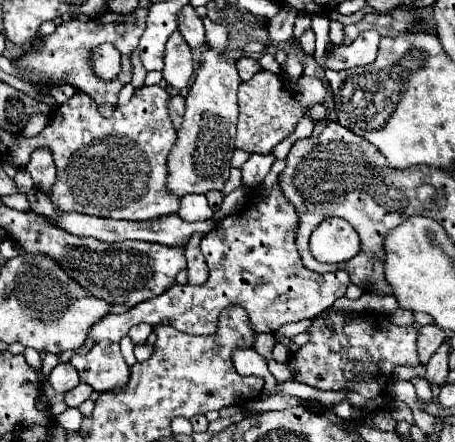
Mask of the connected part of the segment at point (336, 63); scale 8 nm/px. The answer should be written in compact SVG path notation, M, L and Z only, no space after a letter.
M377 31L359 33L359 37L351 45L333 47L333 51L325 51L323 55L325 67L341 71L341 69L351 69L351 67L359 67L375 61L379 39L381 35Z

